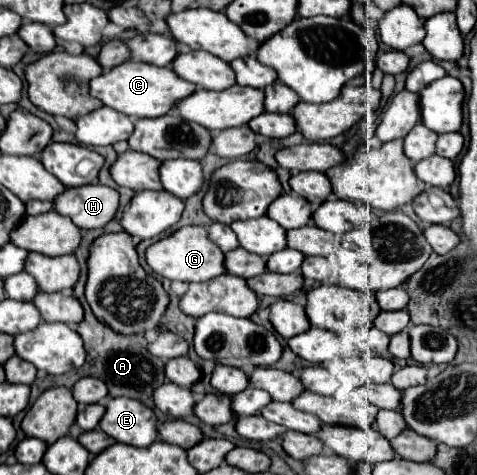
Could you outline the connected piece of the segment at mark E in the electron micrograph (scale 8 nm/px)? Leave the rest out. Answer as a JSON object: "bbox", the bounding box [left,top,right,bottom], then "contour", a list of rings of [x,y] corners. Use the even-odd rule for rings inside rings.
{"bbox":[100,398,158,448],"contour":[[[112,398],[106,404],[100,428],[116,442],[144,448],[158,438],[156,422],[156,414],[142,402],[132,398]]]}

